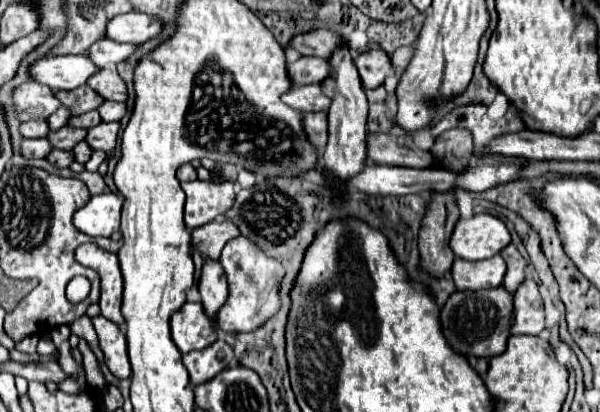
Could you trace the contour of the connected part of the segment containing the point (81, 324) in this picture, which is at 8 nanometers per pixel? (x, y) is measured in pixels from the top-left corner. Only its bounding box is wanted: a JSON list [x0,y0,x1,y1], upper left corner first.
[70,314,104,363]

